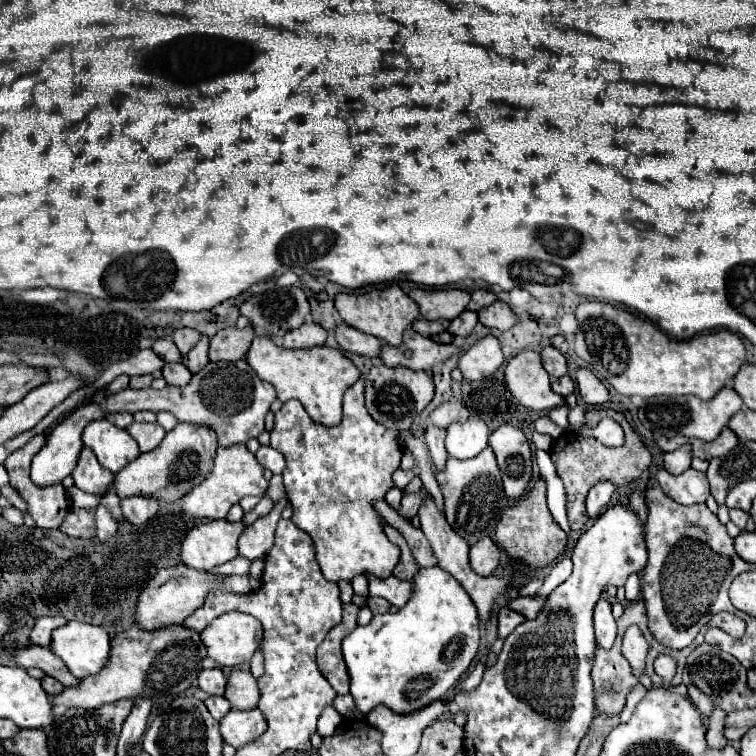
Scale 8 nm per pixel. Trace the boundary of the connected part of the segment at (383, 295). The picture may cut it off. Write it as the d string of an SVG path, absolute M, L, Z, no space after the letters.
M391 284L385 288L371 288L369 292L363 292L363 294L337 294L335 308L339 310L341 318L349 326L353 326L365 334L373 334L391 346L401 344L403 330L407 326L411 326L411 322L419 316L417 304L397 284Z

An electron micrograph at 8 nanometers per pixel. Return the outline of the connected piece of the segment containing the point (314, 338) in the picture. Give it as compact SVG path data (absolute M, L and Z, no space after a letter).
M307 320L301 328L287 332L283 336L283 346L285 348L313 348L313 346L323 346L325 338L327 338L327 332L323 330L323 326Z

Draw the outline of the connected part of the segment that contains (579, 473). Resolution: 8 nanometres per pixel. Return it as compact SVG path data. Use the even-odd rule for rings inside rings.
M587 410L587 426L593 428L597 426L597 422L605 416L611 416L615 418L623 430L625 430L625 444L623 448L607 448L603 446L601 442L597 442L593 436L587 436L587 438L579 438L571 432L559 436L553 446L551 446L551 460L555 462L557 466L557 474L559 478L563 480L565 484L565 496L567 496L567 516L569 516L569 526L571 530L579 530L587 524L589 516L587 516L587 510L585 510L585 498L587 498L587 492L591 486L595 486L597 482L613 482L617 488L619 486L625 486L625 484L631 484L633 480L637 480L645 470L647 466L651 464L651 454L649 450L645 448L645 444L641 442L641 438L633 432L633 428L629 426L629 422L625 420L625 416L621 412L615 412L615 410Z

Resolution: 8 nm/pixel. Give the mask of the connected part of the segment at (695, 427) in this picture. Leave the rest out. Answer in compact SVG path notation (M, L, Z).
M725 386L719 390L719 394L713 400L701 400L697 396L657 396L645 400L645 404L639 408L639 420L641 424L651 430L653 434L663 436L687 436L687 438L699 438L699 440L713 440L719 436L721 428L729 422L729 418L743 408L741 396Z

